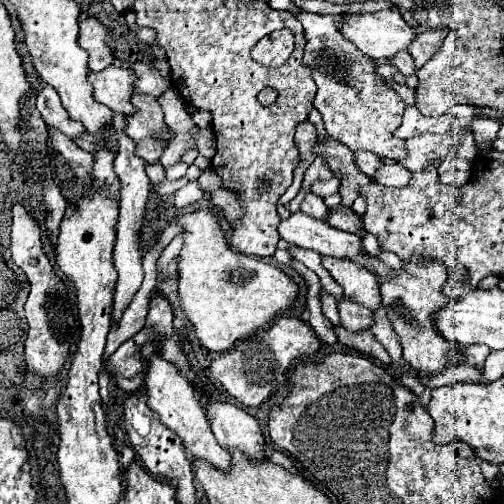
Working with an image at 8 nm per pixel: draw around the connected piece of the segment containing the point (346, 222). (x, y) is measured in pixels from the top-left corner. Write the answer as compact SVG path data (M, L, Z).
M339 207L339 209L331 209L329 215L329 225L343 229L343 231L351 231L359 237L365 237L367 231L363 229L363 217L357 215L351 207Z

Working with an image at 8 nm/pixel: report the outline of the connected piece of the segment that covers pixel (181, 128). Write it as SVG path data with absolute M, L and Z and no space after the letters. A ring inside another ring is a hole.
M167 89L167 93L159 97L159 103L165 109L165 123L175 131L173 141L169 141L165 153L161 155L161 165L173 167L187 151L195 149L199 127L183 109L183 97L175 89Z

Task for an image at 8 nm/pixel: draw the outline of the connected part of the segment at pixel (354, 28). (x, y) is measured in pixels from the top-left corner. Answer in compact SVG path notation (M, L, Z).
M395 9L361 13L361 15L343 15L339 29L345 39L349 39L365 57L371 57L371 59L393 59L397 53L409 51L411 43L417 37L417 31Z

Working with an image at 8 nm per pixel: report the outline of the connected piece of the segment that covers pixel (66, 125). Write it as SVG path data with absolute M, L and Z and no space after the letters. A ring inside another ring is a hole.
M45 85L41 89L41 93L37 95L37 111L41 113L43 121L49 127L65 133L71 139L85 133L85 127L81 125L81 121L75 121L75 119L69 117L69 113L65 111L65 107L61 105L61 101L57 97L57 91L49 85Z

